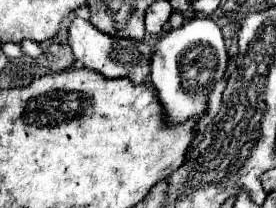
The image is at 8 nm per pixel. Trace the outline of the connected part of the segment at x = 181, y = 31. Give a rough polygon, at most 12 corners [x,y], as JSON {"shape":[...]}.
{"shape":[[210,17],[158,39],[150,81],[170,125],[206,111],[228,53]]}

